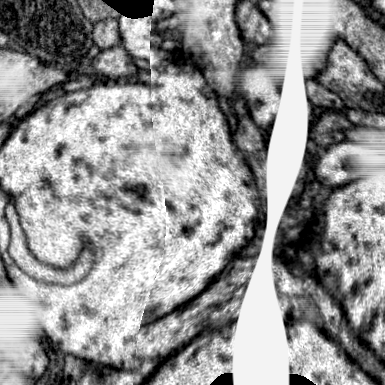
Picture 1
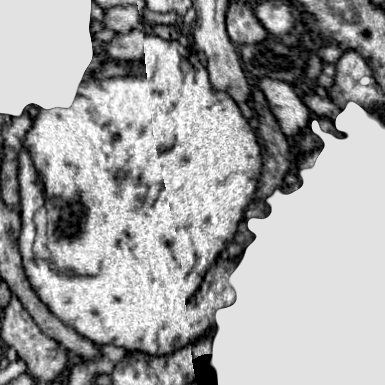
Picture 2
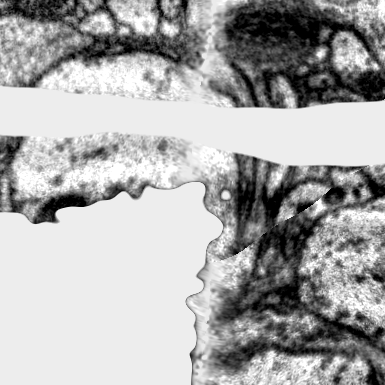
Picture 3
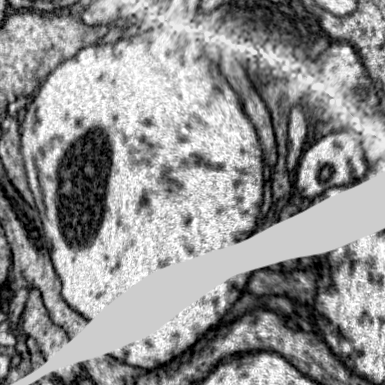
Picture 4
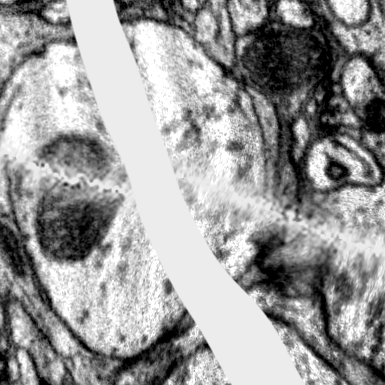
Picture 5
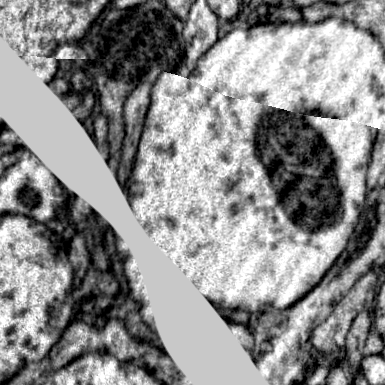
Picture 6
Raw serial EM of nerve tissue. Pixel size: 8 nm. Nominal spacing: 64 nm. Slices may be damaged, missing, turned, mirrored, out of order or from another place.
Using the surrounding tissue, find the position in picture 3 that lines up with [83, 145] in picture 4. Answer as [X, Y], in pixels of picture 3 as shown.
[63, 200]

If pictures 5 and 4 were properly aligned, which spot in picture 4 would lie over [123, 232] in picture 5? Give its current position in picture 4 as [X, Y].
[118, 218]

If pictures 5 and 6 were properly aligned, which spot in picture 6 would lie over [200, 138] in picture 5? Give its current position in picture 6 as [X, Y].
[204, 136]

